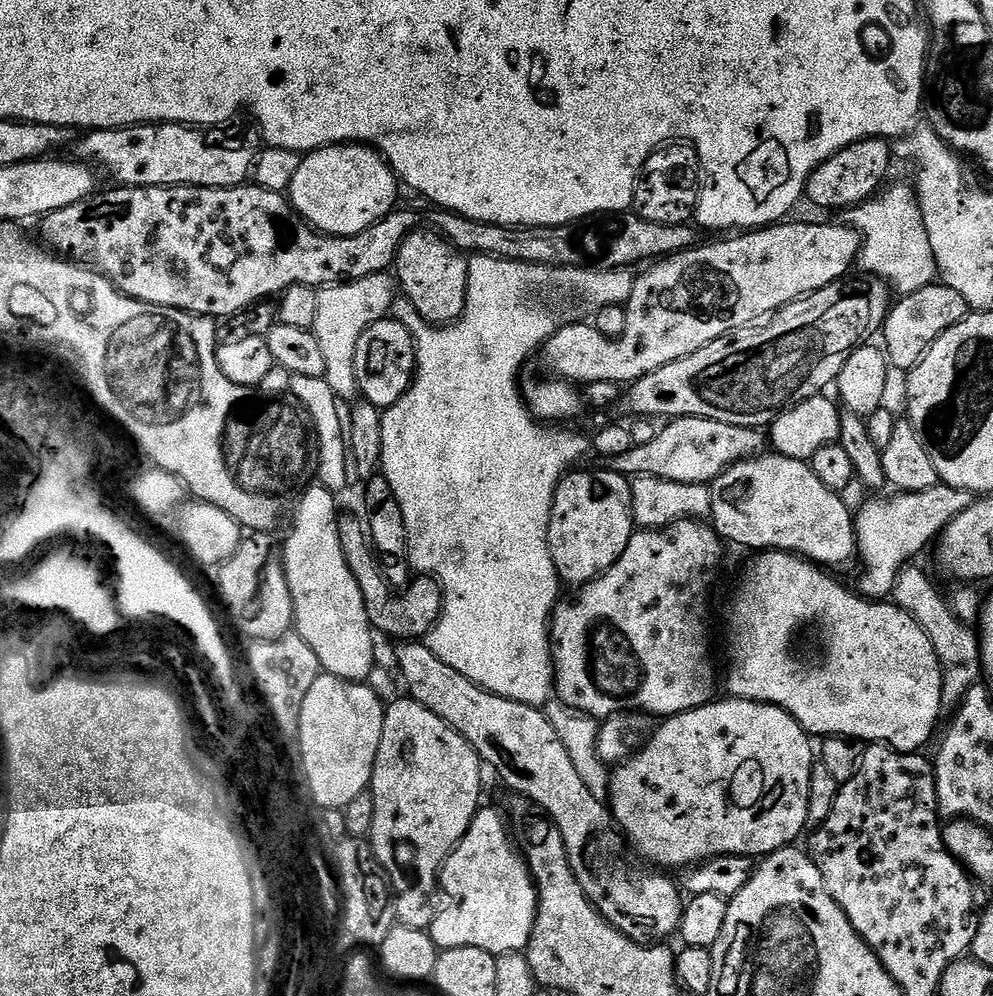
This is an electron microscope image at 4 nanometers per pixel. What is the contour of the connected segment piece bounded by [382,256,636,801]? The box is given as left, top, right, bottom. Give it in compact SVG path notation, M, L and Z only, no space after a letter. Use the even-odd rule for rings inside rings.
M472 256L468 261L468 289L466 290L466 306L460 319L454 324L447 325L448 336L436 336L432 340L432 349L428 352L428 361L421 363L416 369L412 385L406 390L406 394L397 404L383 413L382 446L382 476L390 480L394 486L397 503L403 510L404 520L408 526L408 556L412 560L412 567L417 573L427 574L440 585L440 591L444 593L444 608L440 612L440 619L436 621L431 632L426 637L426 643L446 666L454 666L458 674L470 678L470 682L484 688L487 692L498 694L502 698L510 698L514 702L523 704L535 704L544 706L548 699L552 699L544 706L548 721L554 726L558 738L569 751L570 758L577 767L577 773L585 783L586 790L594 794L594 798L602 801L608 800L608 785L610 783L610 768L600 759L597 751L597 738L599 736L599 721L584 713L575 712L568 704L563 703L554 696L554 673L552 670L552 641L550 639L550 621L552 609L558 603L556 591L562 588L560 575L556 573L556 567L552 561L552 555L548 549L548 527L552 517L552 507L556 502L556 491L561 480L568 475L570 469L584 455L590 452L590 440L579 436L576 432L547 432L547 427L541 426L536 417L532 415L523 395L521 385L516 385L516 379L524 368L524 363L532 355L539 353L547 340L561 327L562 319L554 309L548 308L548 304L540 295L548 296L551 292L557 292L564 296L568 288L580 300L592 304L596 300L595 307L601 309L607 304L627 305L630 294L634 290L636 281L633 273L628 270L614 272L602 272L591 268L548 268L544 264L527 264L517 260L503 260L497 256Z

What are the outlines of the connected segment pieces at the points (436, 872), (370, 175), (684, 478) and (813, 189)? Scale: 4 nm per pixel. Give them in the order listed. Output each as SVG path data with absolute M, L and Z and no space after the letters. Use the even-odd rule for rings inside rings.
M403 698L389 703L384 710L382 738L372 771L370 791L374 798L374 826L370 843L376 861L386 873L394 893L397 921L406 928L431 929L433 909L428 909L428 895L437 891L442 876L444 861L460 845L470 822L482 807L480 801L479 754L438 714L426 710L417 700Z
M332 144L301 159L290 203L302 219L326 236L357 236L393 212L400 188L401 181L376 149L367 144Z
M697 416L672 418L665 424L668 425L665 428L661 427L658 435L650 442L637 444L635 448L631 448L626 454L611 457L611 471L619 472L620 475L629 478L653 476L670 482L711 485L730 465L737 464L740 460L751 460L763 449L760 447L766 444L766 436L763 431L754 428L743 428L742 426L730 426L726 422L714 422Z
M860 140L857 144L846 146L846 150L836 152L829 160L819 164L814 174L810 174L806 200L816 208L851 210L881 191L892 160L894 152L887 140Z

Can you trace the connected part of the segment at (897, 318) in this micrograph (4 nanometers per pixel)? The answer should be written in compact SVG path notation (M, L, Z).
M942 282L927 284L922 290L909 292L899 297L900 301L893 303L888 309L888 317L884 319L882 337L884 336L883 351L886 353L889 365L901 374L907 374L922 362L922 358L958 322L969 315L970 309L966 298L958 294L958 290L950 290Z

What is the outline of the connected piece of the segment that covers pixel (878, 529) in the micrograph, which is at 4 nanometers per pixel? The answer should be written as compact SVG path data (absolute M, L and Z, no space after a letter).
M943 482L936 483L930 490L921 492L896 492L885 500L869 499L860 512L855 513L856 550L859 563L864 563L864 577L858 585L867 599L883 601L891 597L900 572L928 543L939 537L941 532L974 503L973 493L958 490Z

